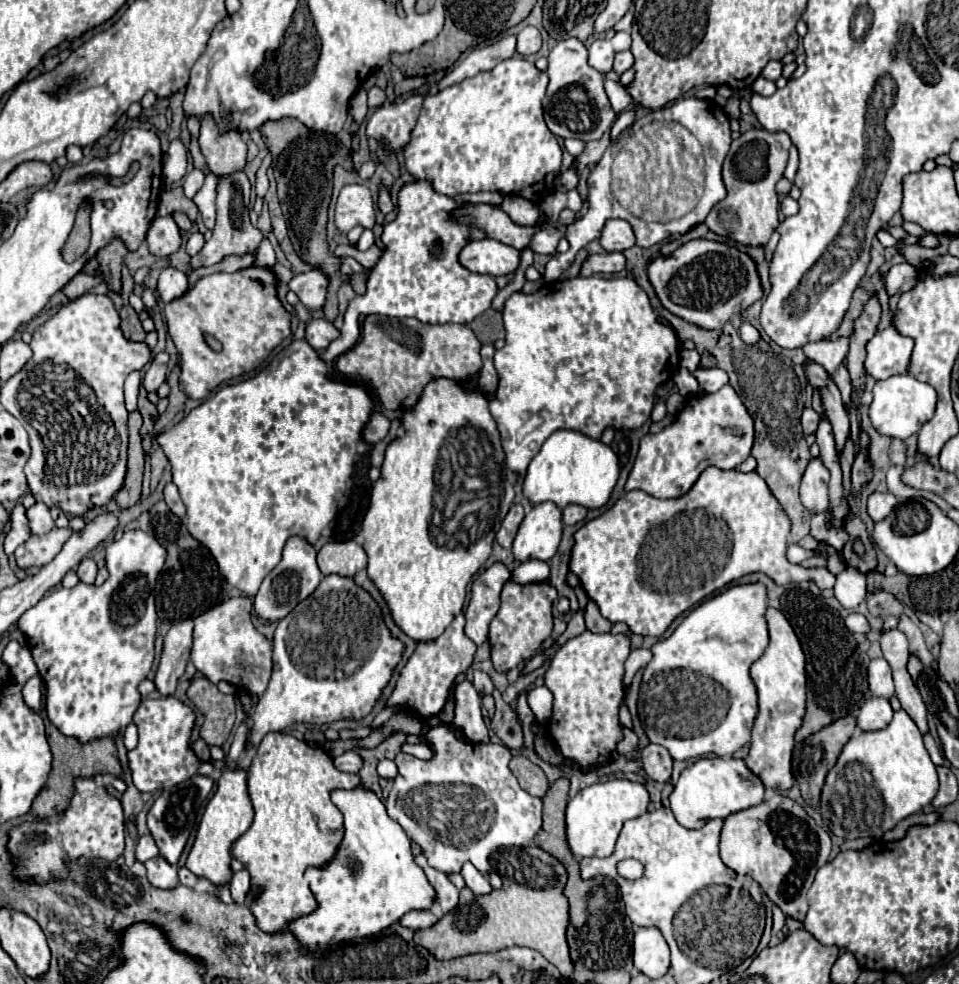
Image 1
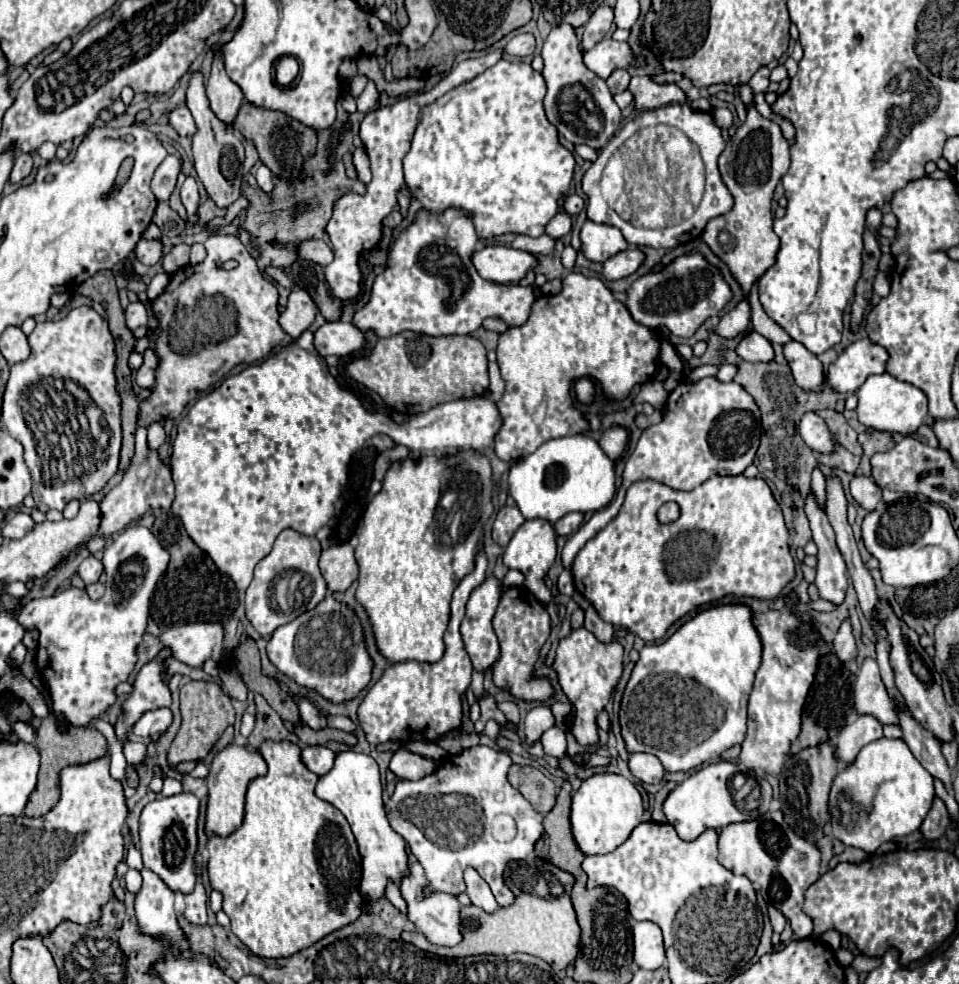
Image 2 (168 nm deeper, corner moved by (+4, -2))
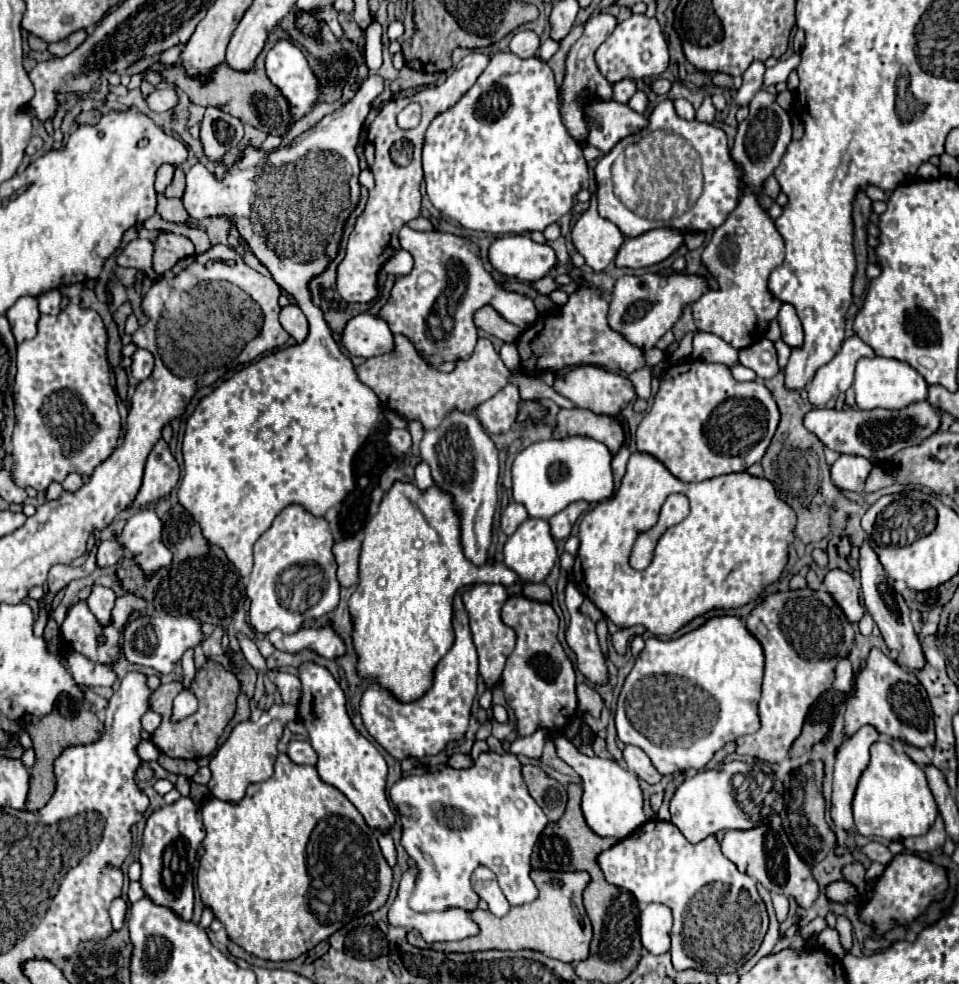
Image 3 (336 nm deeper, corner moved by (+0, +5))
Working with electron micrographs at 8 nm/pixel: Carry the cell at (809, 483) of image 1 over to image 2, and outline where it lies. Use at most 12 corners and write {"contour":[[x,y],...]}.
{"contour":[[813,492],[805,514],[819,548],[815,584],[821,598],[839,606],[847,566],[835,532]]}

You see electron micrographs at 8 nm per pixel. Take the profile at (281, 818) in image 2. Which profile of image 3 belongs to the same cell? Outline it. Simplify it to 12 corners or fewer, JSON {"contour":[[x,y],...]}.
{"contour":[[313,765],[201,807],[201,901],[259,959],[377,911],[393,871]]}

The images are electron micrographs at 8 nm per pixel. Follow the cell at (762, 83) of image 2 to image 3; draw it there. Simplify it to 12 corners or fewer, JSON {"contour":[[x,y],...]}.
{"contour":[[753,61],[743,73],[735,103],[747,107],[761,89],[765,65]]}

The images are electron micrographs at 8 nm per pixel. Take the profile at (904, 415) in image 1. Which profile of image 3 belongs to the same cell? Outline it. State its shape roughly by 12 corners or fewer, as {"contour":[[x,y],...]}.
{"contour":[[863,357],[859,409],[903,409],[927,397],[905,361]]}

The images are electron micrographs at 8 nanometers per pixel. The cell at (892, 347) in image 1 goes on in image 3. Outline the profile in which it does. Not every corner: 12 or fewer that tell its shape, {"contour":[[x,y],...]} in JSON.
{"contour":[[857,335],[845,339],[839,353],[815,373],[809,401],[825,407],[853,383],[855,363],[873,357]]}

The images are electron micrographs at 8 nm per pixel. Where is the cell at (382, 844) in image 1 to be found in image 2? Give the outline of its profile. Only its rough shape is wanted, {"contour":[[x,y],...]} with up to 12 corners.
{"contour":[[341,752],[315,794],[349,822],[363,912],[407,876],[379,766]]}

